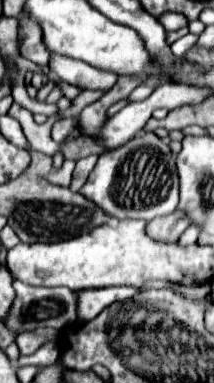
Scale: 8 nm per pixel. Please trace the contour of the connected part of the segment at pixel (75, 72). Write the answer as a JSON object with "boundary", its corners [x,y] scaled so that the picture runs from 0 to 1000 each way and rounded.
{"boundary":[[[243,141],[234,157],[234,183],[280,198],[299,214],[318,219],[364,219],[374,230],[430,230],[430,235],[514,235],[542,214],[542,198],[514,188],[458,188],[449,178],[374,162],[374,157],[336,157],[308,146],[271,146]]]}

